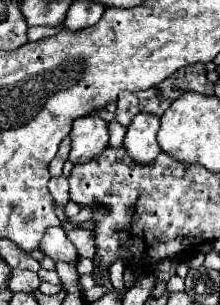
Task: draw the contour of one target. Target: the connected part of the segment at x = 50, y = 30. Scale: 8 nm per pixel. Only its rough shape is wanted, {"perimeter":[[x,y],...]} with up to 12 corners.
{"perimeter":[[31,27],[27,31],[28,41],[36,42],[53,36],[63,28]]}

